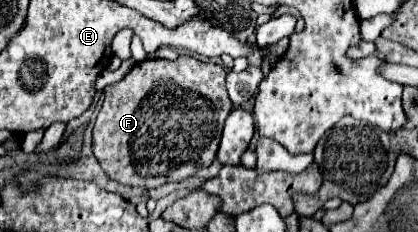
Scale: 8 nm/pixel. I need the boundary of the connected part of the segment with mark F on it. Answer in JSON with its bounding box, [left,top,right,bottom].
[93,55,233,189]

